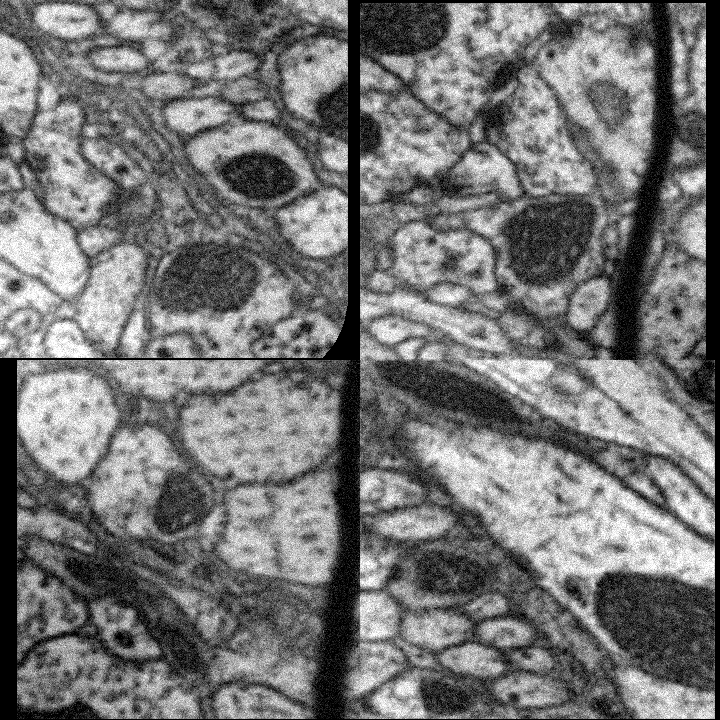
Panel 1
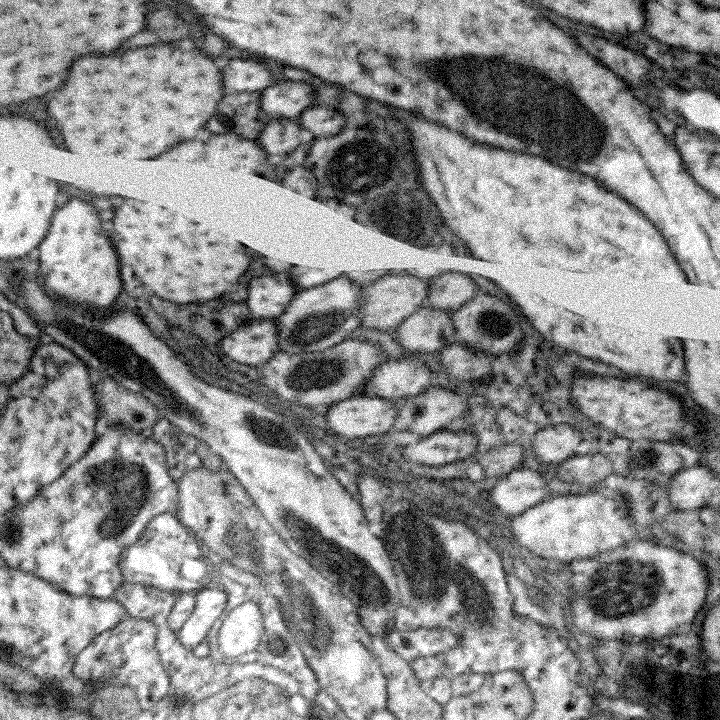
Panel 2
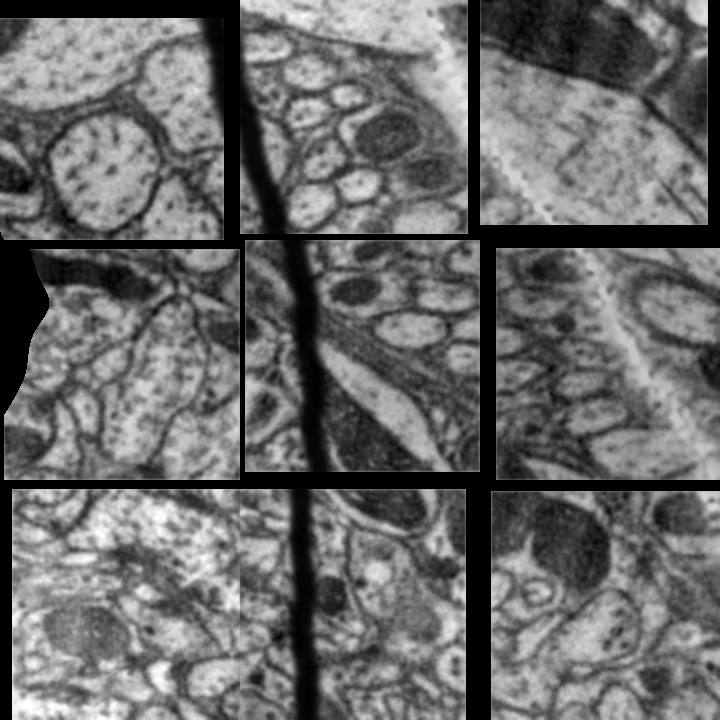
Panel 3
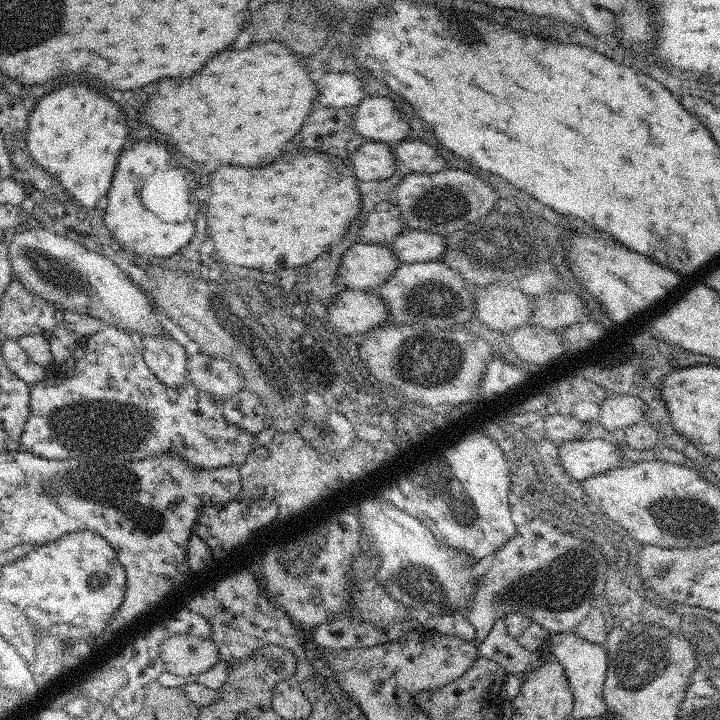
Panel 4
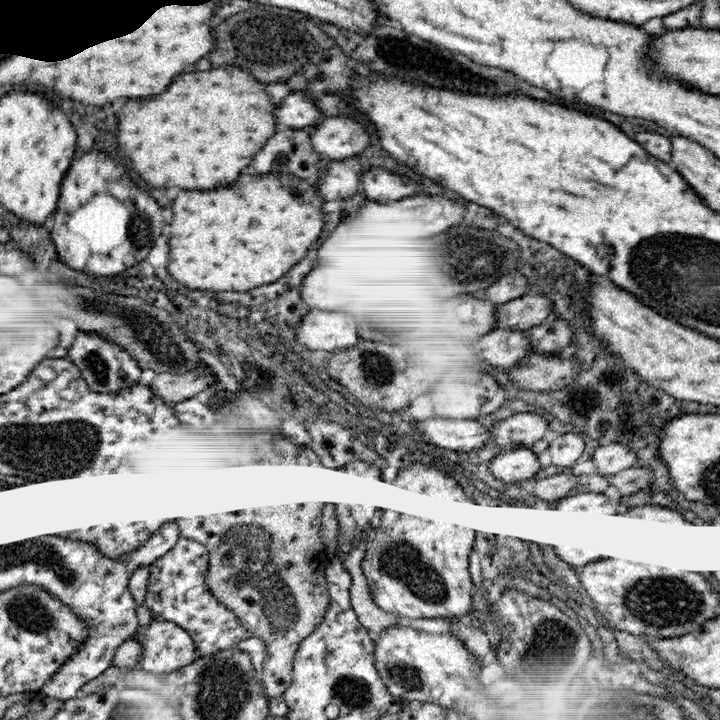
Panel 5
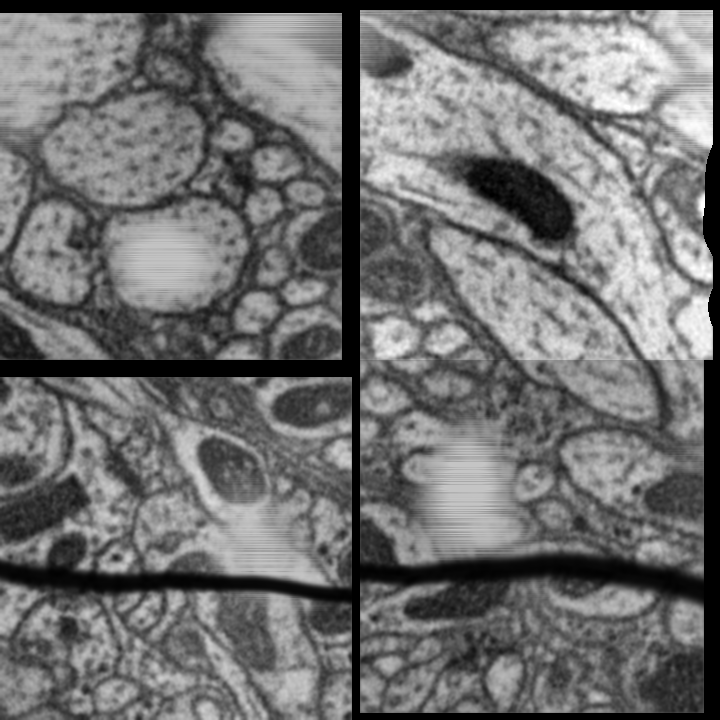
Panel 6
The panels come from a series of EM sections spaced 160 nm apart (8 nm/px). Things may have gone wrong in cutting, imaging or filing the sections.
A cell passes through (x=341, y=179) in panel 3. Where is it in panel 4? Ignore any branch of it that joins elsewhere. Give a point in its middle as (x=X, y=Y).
(x=412, y=246)

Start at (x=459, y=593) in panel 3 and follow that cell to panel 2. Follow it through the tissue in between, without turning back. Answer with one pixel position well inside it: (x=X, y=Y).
(x=426, y=642)

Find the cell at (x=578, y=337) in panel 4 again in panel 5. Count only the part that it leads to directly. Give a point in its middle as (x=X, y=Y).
(x=552, y=334)

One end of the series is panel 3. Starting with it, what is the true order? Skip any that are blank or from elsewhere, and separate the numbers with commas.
3, 2, 6, 4, 5, 1

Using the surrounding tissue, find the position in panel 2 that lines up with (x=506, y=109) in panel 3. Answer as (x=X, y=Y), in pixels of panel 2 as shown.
(x=458, y=182)

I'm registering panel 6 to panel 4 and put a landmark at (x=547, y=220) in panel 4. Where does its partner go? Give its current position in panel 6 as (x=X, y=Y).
(x=467, y=247)

